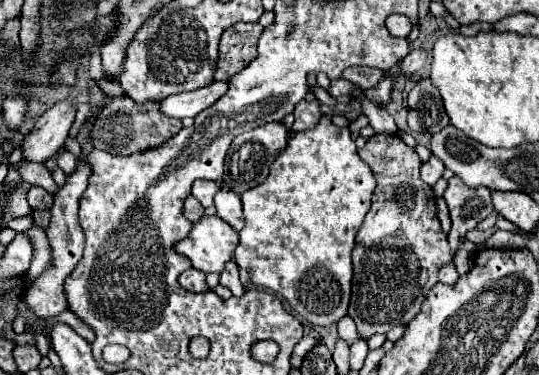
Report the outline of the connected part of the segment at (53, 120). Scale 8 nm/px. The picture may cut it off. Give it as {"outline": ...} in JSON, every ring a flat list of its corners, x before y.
{"outline":[[72,100,58,102,46,110,20,144,22,162,46,164,64,146,68,130,74,122,74,114,76,104]]}

